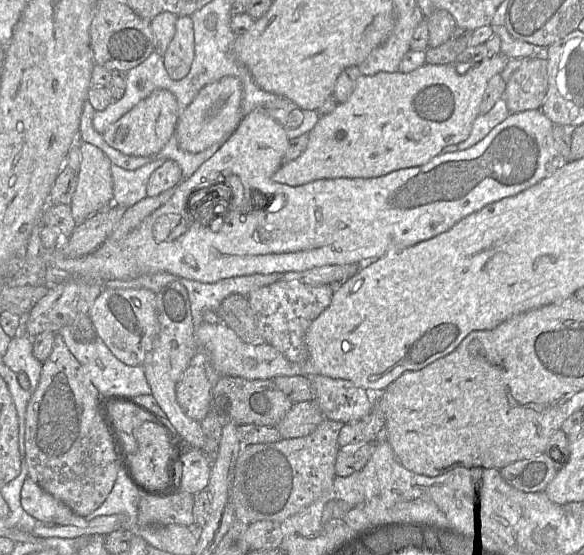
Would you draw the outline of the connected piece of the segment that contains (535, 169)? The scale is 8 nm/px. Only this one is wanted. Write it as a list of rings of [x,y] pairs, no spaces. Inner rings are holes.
[[[253,110],[244,116],[236,130],[220,145],[215,154],[205,161],[188,179],[182,180],[176,187],[172,197],[125,238],[120,241],[107,239],[94,252],[79,258],[66,257],[59,247],[49,250],[49,265],[55,269],[67,272],[76,278],[102,278],[109,280],[133,279],[145,274],[167,272],[185,279],[202,283],[215,283],[219,280],[252,274],[285,273],[289,271],[303,271],[325,265],[359,264],[363,265],[371,260],[377,260],[388,252],[401,250],[422,241],[431,239],[448,231],[456,223],[468,215],[479,211],[488,204],[501,199],[515,196],[534,186],[544,178],[563,167],[567,161],[558,153],[553,139],[554,124],[541,110],[527,110],[511,113],[494,127],[490,133],[477,144],[465,150],[458,150],[439,154],[422,166],[410,167],[393,171],[387,175],[374,178],[334,178],[320,179],[301,185],[290,186],[275,182],[273,175],[284,164],[284,155],[289,147],[284,128],[263,110]],[[162,215],[167,215],[172,222],[172,231],[168,241],[157,242],[153,234],[153,225]]]

